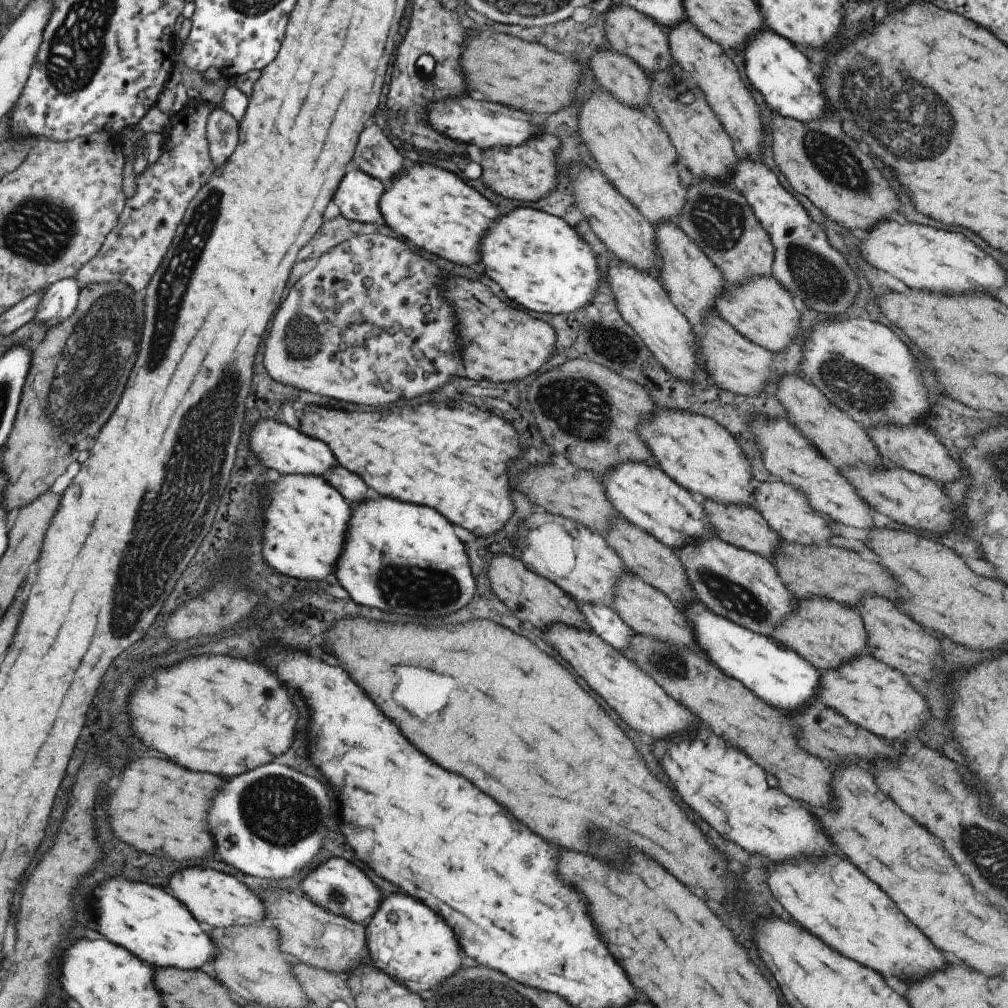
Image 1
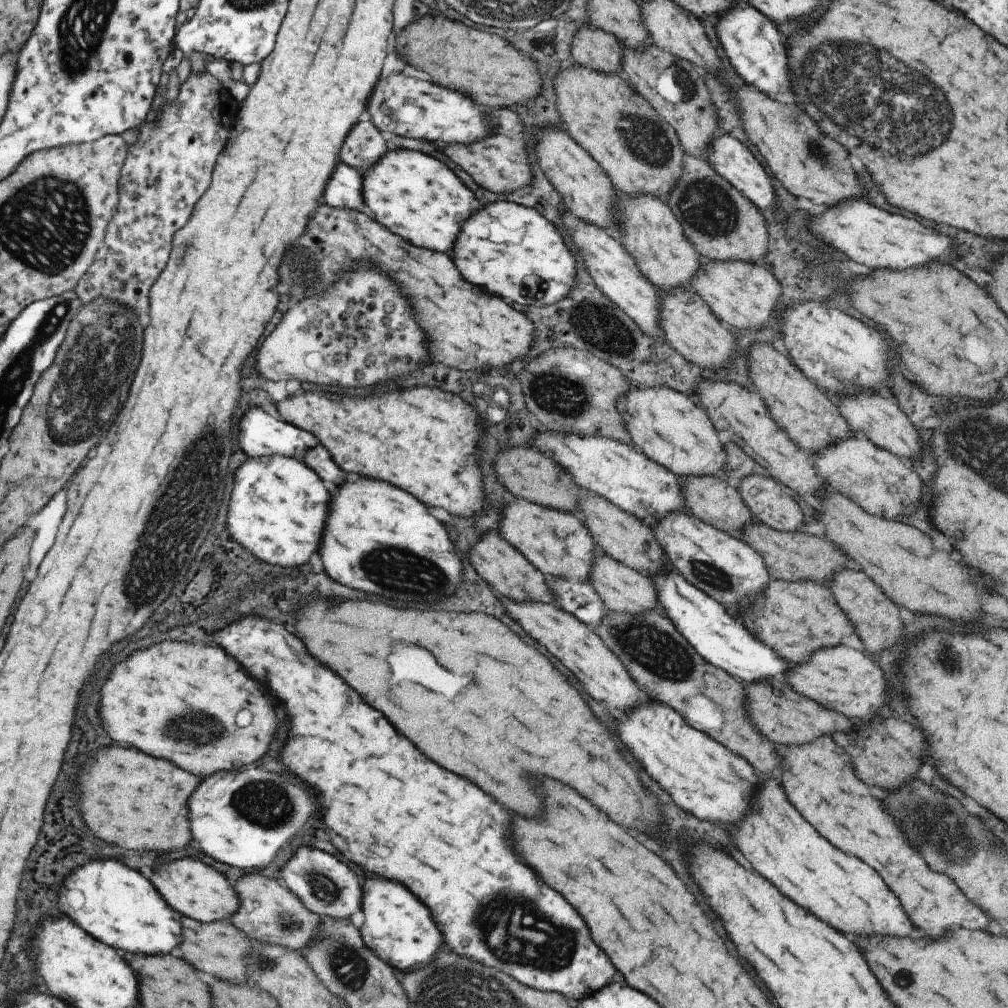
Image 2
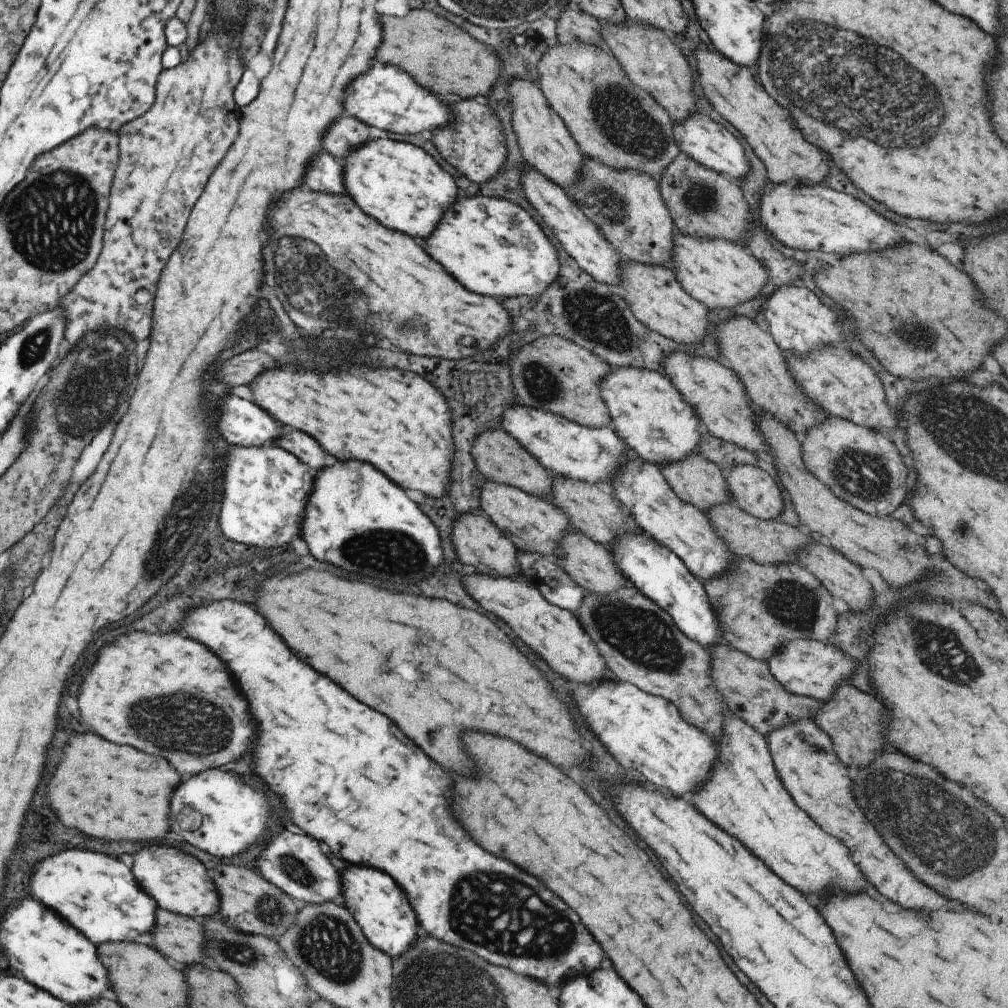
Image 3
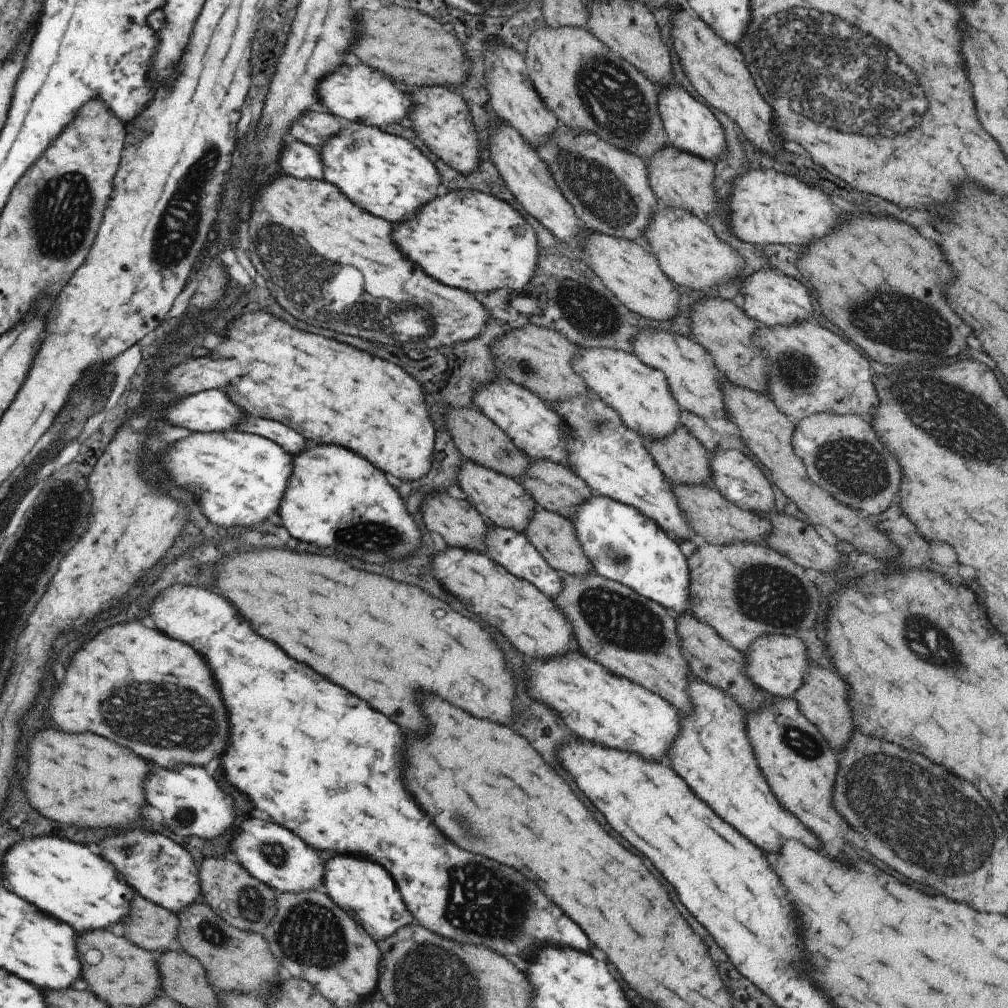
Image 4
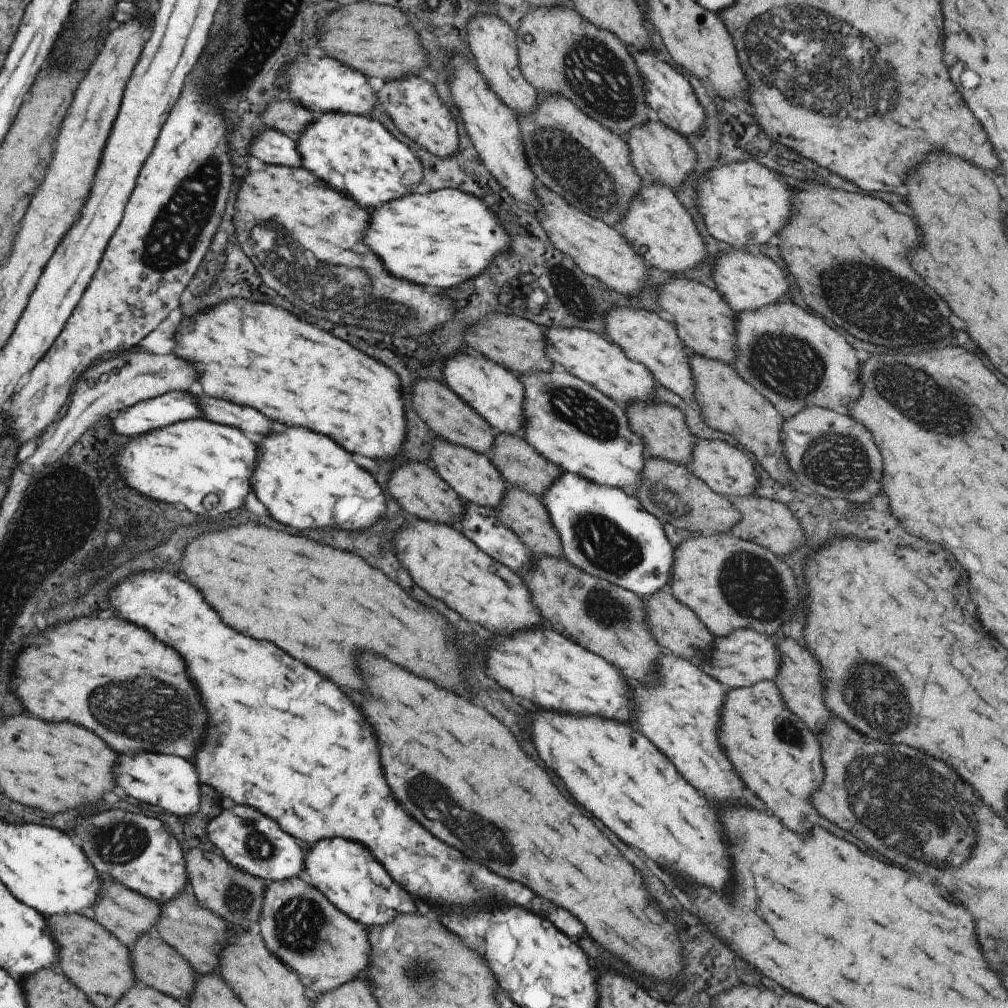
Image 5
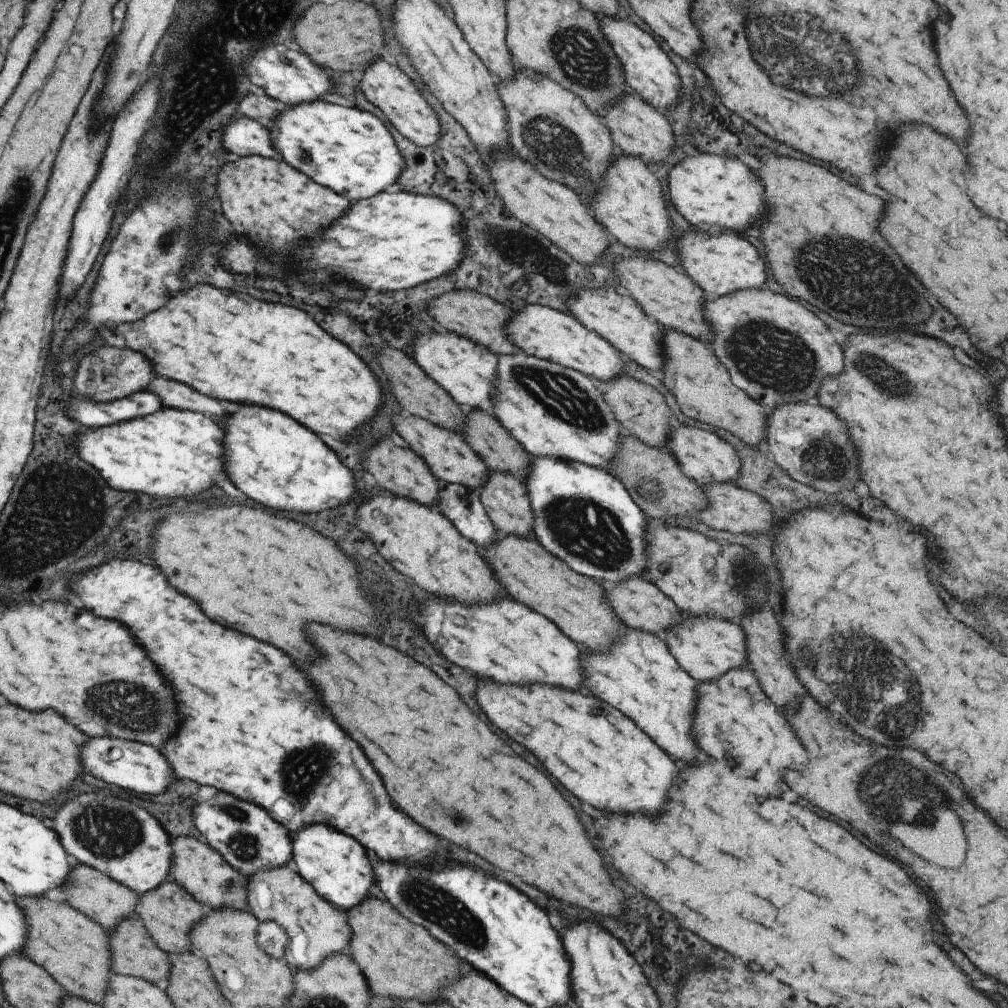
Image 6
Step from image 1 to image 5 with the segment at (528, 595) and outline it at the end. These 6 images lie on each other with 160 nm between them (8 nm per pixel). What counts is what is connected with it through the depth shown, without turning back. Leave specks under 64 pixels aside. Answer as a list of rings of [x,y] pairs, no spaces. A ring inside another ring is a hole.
[[[405,461],[389,474],[387,488],[389,488],[391,498],[395,498],[395,502],[401,506],[401,510],[413,514],[415,518],[429,520],[429,522],[447,523],[452,527],[458,526],[462,517],[463,501],[446,482],[437,476],[429,463]]]

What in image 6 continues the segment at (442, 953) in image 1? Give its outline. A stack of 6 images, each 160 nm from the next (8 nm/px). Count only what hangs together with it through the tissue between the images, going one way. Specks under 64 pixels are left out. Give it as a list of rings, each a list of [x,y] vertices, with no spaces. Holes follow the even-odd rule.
[[[311,824],[289,833],[291,841],[291,860],[297,874],[305,879],[322,899],[337,909],[347,910],[358,905],[365,897],[375,897],[373,869],[364,847],[346,834],[335,832],[331,826]]]

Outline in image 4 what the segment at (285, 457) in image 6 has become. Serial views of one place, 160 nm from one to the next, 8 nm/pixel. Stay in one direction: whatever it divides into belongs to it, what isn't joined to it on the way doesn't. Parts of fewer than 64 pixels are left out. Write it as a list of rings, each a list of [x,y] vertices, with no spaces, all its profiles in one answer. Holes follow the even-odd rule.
[[[305,444],[303,450],[289,456],[291,474],[277,514],[293,538],[375,564],[403,558],[417,546],[419,530],[407,516],[401,498],[367,460],[331,444]]]

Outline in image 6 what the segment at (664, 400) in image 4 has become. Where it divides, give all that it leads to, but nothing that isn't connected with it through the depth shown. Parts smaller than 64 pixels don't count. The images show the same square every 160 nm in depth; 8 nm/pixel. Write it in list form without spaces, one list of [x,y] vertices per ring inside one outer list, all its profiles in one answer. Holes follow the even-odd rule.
[[[525,303],[520,311],[510,313],[502,332],[526,355],[551,361],[567,367],[591,379],[608,381],[619,373],[624,373],[621,354],[598,334],[587,330],[569,313],[564,313],[537,303]]]

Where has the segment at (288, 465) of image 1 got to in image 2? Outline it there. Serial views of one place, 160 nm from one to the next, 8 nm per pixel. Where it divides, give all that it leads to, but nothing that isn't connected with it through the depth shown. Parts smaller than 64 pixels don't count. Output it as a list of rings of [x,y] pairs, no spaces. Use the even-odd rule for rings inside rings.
[[[249,406],[239,422],[239,434],[237,434],[239,448],[243,448],[243,454],[247,458],[264,457],[269,455],[281,455],[302,460],[303,453],[317,444],[312,434],[301,430],[284,420],[277,420],[264,412],[259,406]]]

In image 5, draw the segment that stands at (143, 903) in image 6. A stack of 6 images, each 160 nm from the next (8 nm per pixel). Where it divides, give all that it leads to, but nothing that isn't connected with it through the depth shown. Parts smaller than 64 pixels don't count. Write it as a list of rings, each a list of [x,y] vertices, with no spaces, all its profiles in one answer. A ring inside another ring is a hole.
[[[188,888],[183,889],[174,902],[161,906],[153,932],[186,960],[195,974],[199,975],[217,972],[218,950],[233,934],[224,919],[197,904],[194,894]]]

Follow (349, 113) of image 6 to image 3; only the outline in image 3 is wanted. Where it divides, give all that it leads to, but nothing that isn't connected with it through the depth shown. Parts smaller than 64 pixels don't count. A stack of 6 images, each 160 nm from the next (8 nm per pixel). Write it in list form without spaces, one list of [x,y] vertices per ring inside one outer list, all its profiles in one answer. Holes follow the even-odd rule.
[[[377,138],[354,146],[345,156],[341,178],[345,193],[366,215],[411,238],[432,233],[443,211],[457,200],[452,176],[422,148],[403,141]]]

